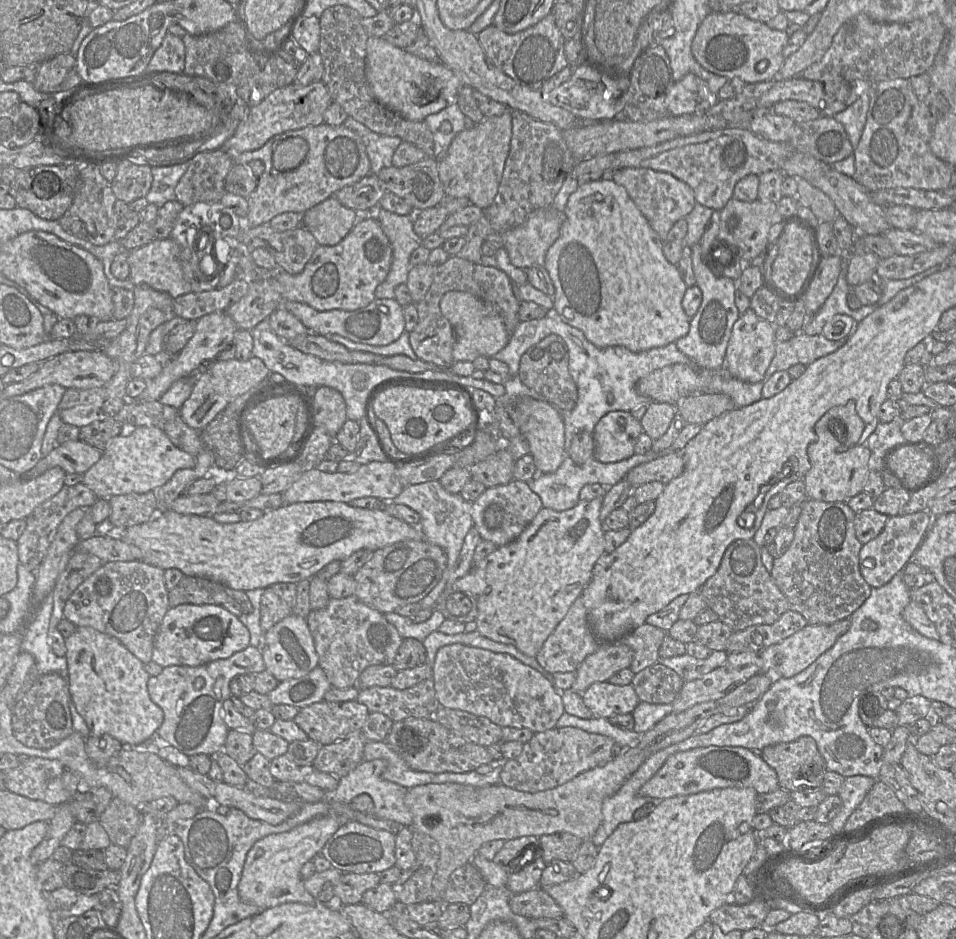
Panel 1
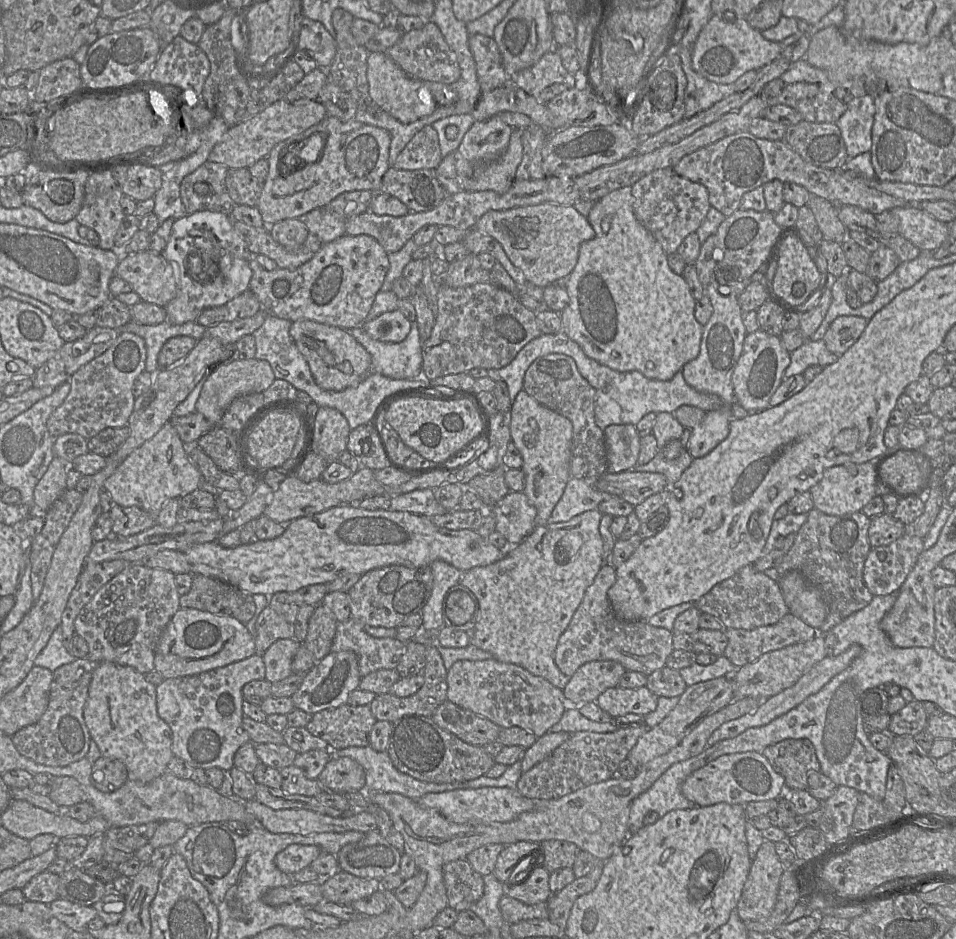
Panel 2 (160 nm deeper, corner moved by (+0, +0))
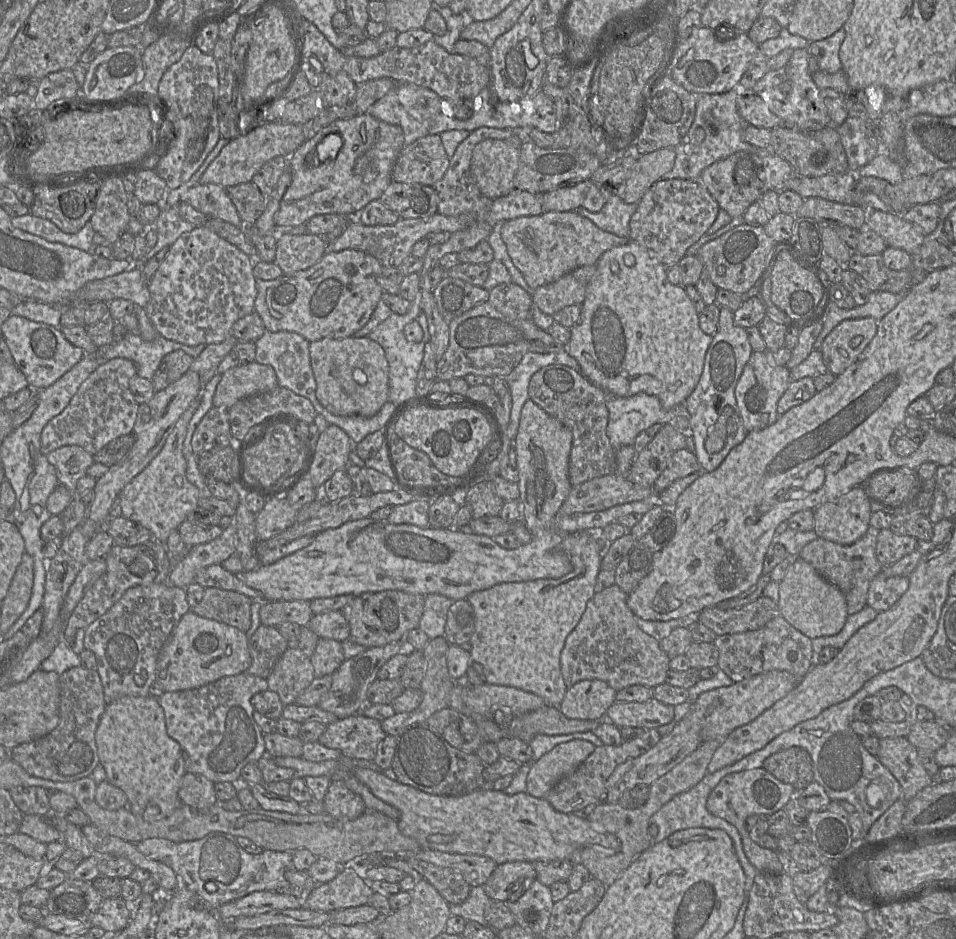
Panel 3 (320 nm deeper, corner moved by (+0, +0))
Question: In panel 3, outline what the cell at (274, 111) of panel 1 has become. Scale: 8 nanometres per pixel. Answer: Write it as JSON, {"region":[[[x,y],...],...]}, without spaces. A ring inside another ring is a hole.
{"region":[[[273,121],[257,126],[246,134],[230,139],[203,173],[200,183],[230,187],[250,182],[256,172],[276,156],[290,155],[305,141],[303,125]]]}

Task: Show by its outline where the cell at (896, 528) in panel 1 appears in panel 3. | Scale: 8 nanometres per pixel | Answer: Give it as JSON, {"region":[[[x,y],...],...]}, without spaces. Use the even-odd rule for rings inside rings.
{"region":[[[880,572],[869,585],[867,605],[878,613],[886,611],[901,598],[908,587],[909,577],[886,577]]]}

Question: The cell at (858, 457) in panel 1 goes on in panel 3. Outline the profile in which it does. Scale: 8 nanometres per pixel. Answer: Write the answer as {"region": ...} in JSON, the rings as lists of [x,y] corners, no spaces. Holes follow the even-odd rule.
{"region":[[[856,486],[814,509],[814,531],[825,540],[850,545],[868,530],[871,513],[865,487]]]}

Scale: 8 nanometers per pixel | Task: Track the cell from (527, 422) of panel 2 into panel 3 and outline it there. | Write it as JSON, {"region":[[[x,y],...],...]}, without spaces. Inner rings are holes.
{"region":[[[530,398],[525,402],[519,428],[513,443],[519,472],[519,500],[523,504],[523,522],[531,534],[531,541],[516,549],[505,549],[493,538],[455,528],[421,528],[411,524],[390,524],[371,517],[349,521],[337,528],[315,535],[307,547],[296,551],[273,564],[250,571],[240,571],[236,577],[261,592],[267,601],[306,600],[334,597],[343,594],[361,595],[366,592],[399,590],[412,594],[441,594],[452,600],[466,599],[471,593],[497,584],[524,582],[545,578],[560,578],[571,572],[573,566],[568,554],[561,549],[564,534],[556,528],[559,510],[573,485],[569,479],[572,432],[546,413]]]}

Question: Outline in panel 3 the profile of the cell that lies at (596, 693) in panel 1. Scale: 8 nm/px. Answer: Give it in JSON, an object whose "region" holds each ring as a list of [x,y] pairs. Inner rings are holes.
{"region":[[[654,697],[646,702],[618,702],[607,710],[605,718],[622,727],[657,729],[674,718],[674,706],[662,703]]]}

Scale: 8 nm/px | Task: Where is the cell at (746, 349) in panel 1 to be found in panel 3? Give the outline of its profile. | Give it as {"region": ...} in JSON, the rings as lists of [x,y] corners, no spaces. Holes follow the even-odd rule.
{"region":[[[753,351],[735,387],[739,414],[747,433],[765,429],[777,421],[778,401],[791,382],[790,370],[786,366],[775,365],[768,352]]]}

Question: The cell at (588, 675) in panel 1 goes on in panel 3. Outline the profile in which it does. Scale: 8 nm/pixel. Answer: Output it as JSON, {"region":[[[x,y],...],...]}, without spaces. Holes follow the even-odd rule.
{"region":[[[599,679],[582,680],[569,687],[559,705],[561,712],[570,719],[599,720],[606,716],[607,710],[616,702],[617,691]]]}

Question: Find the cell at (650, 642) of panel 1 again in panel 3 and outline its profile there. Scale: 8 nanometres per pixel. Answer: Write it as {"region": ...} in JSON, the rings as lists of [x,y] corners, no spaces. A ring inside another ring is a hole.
{"region":[[[617,584],[596,592],[588,601],[577,626],[567,636],[561,652],[561,673],[569,688],[579,681],[599,679],[605,681],[617,692],[632,685],[644,685],[654,688],[666,682],[666,675],[670,669],[670,658],[660,648],[659,641],[645,633],[636,622],[636,616],[627,605],[626,594]]]}

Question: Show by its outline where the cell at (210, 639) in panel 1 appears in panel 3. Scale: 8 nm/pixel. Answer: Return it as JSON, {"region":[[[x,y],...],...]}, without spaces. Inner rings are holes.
{"region":[[[186,612],[163,645],[156,664],[156,680],[164,691],[197,688],[225,676],[246,672],[251,665],[248,637],[228,624]]]}

